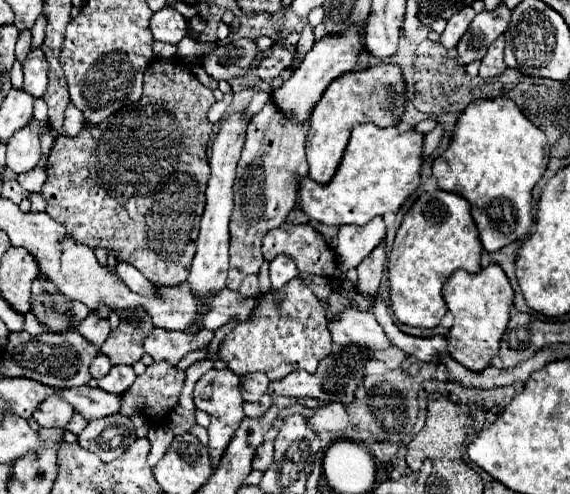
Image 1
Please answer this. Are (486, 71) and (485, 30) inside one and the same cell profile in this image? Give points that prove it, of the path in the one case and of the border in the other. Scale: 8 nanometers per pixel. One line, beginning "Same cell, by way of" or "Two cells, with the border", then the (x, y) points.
Two cells, with the border (480, 62), (485, 58), (485, 55), (487, 54), (489, 47), (491, 47), (491, 45), (495, 42), (495, 39), (498, 39), (499, 36), (504, 35)

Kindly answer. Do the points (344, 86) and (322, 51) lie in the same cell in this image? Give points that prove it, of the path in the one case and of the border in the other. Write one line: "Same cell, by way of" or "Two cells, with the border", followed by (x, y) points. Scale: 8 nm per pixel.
Two cells, with the border (309, 124), (311, 115), (327, 87), (335, 79), (341, 77), (341, 75), (355, 72), (357, 69)

